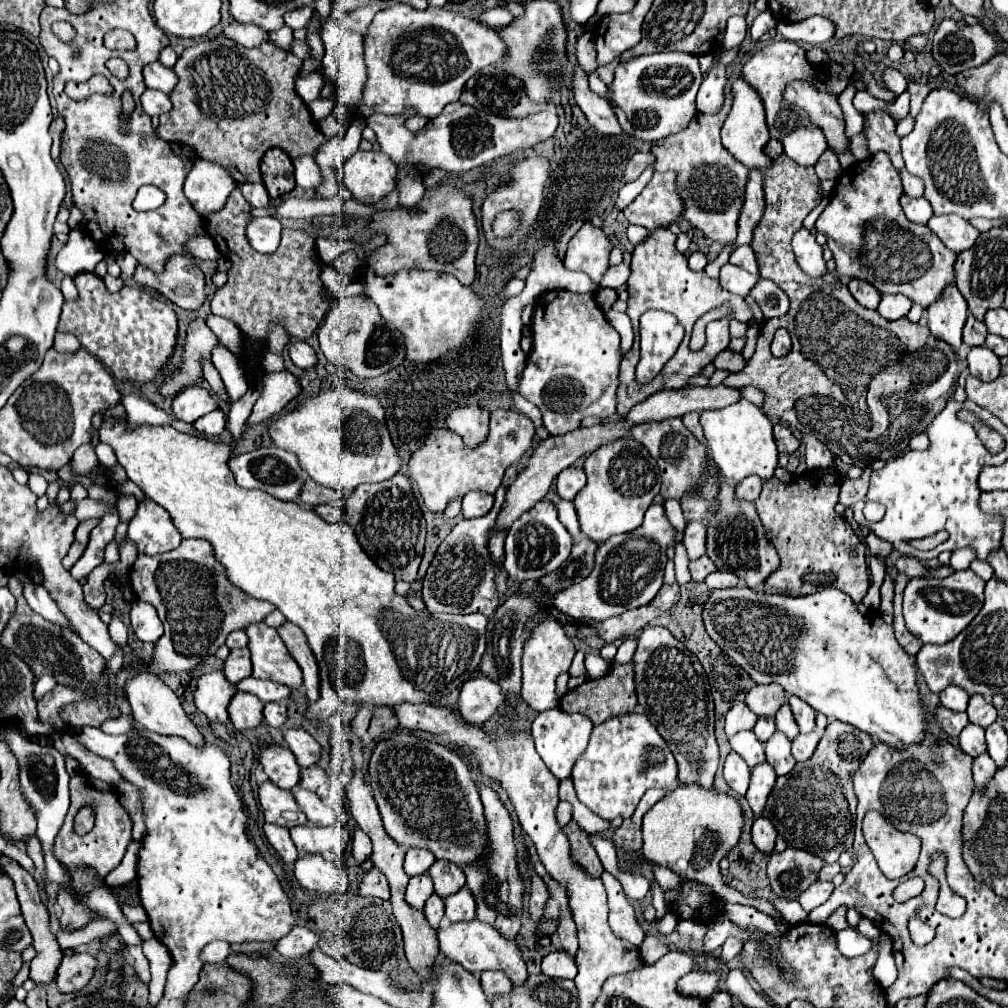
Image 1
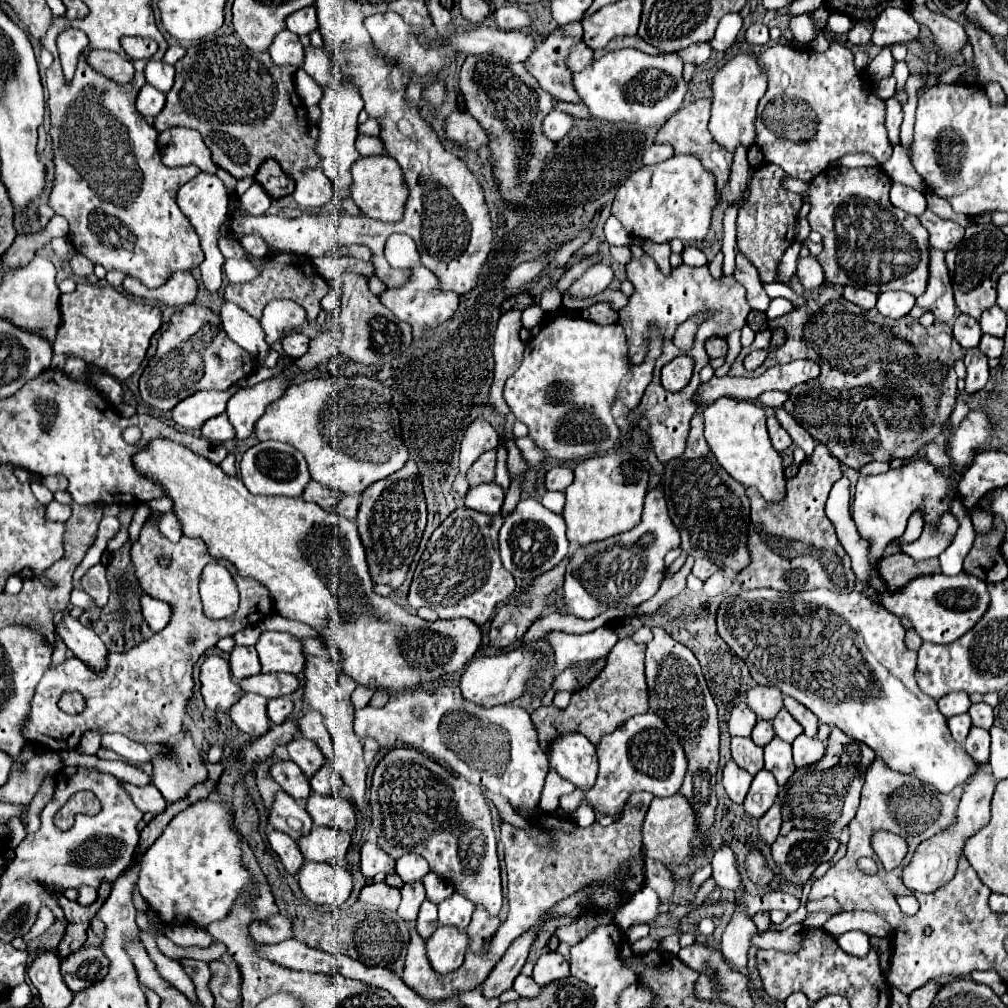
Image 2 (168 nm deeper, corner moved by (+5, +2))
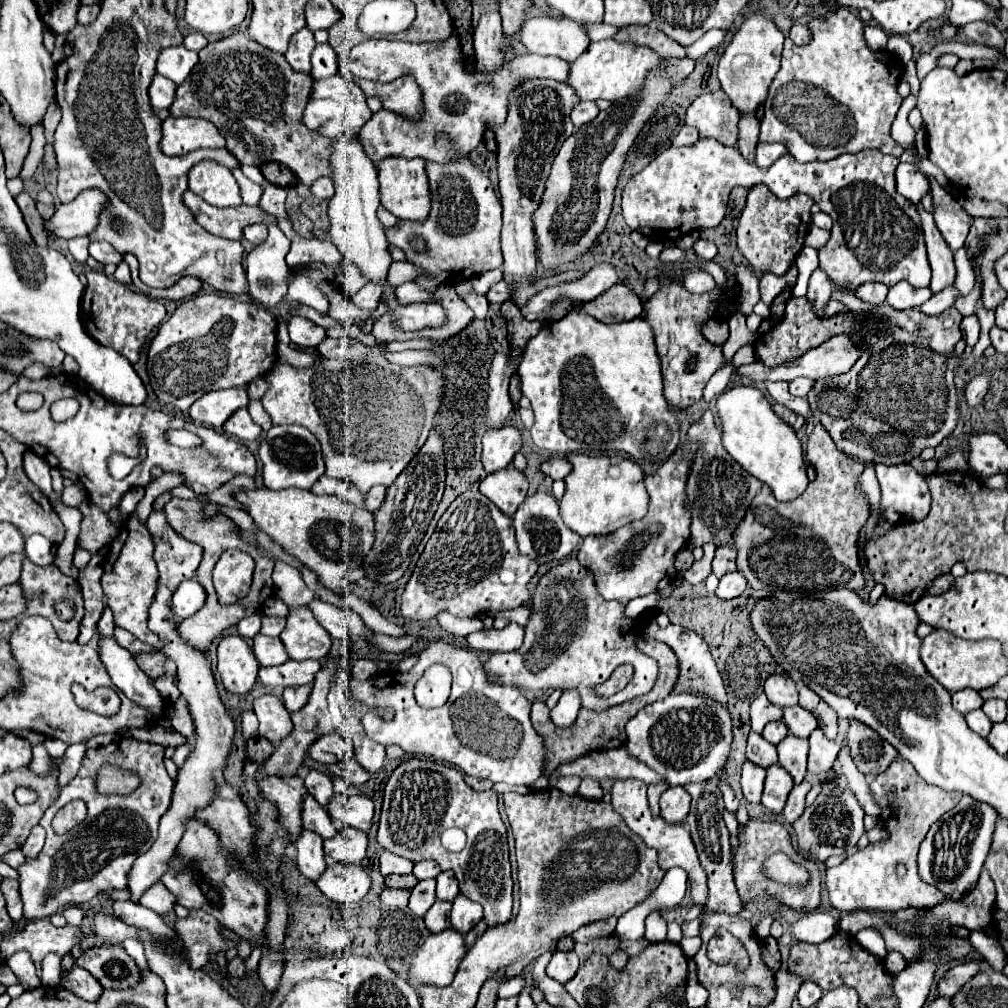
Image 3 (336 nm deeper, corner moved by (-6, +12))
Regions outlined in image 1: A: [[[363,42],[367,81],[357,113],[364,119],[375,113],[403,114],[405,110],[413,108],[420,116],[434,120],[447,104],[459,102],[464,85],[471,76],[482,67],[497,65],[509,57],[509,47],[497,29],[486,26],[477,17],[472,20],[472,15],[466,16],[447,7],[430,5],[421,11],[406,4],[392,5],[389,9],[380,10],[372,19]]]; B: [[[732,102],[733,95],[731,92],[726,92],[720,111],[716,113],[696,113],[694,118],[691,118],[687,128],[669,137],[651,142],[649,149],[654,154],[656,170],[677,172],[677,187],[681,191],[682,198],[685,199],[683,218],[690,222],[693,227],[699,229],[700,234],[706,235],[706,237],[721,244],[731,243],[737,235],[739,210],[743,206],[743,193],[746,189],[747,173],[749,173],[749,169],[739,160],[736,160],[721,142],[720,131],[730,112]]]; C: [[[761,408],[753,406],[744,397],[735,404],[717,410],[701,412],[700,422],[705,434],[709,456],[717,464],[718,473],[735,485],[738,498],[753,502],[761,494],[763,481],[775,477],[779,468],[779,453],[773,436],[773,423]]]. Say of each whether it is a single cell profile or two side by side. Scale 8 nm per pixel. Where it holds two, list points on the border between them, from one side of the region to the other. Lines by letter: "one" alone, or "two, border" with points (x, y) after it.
A: one
B: one
C: two, border (763, 480), (753, 474), (744, 477), (735, 485)

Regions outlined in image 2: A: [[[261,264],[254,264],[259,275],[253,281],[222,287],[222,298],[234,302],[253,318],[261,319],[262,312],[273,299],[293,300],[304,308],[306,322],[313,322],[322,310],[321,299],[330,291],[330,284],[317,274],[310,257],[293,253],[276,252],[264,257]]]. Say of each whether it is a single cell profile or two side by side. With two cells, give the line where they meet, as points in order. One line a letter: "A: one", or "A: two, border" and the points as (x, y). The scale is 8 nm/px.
A: one

